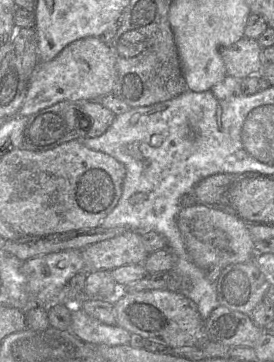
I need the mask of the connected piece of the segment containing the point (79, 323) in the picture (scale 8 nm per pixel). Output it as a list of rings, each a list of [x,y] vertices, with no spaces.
[[[81,306],[71,309],[69,331],[89,345],[128,345],[131,336],[129,331],[118,325],[109,326],[101,323],[85,313]]]

